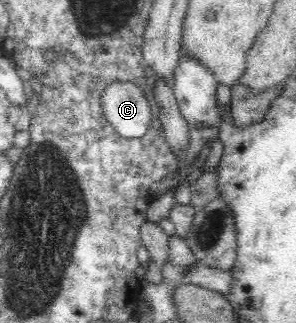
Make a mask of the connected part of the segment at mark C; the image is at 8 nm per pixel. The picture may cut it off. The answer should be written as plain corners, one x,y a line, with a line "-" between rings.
113,82
103,90
101,104
107,121
126,138
140,138
151,125
150,101
139,86

